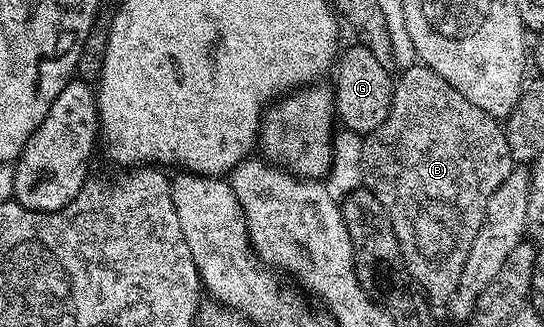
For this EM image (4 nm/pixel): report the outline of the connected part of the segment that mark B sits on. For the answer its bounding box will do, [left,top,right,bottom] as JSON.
[362,67,516,301]

